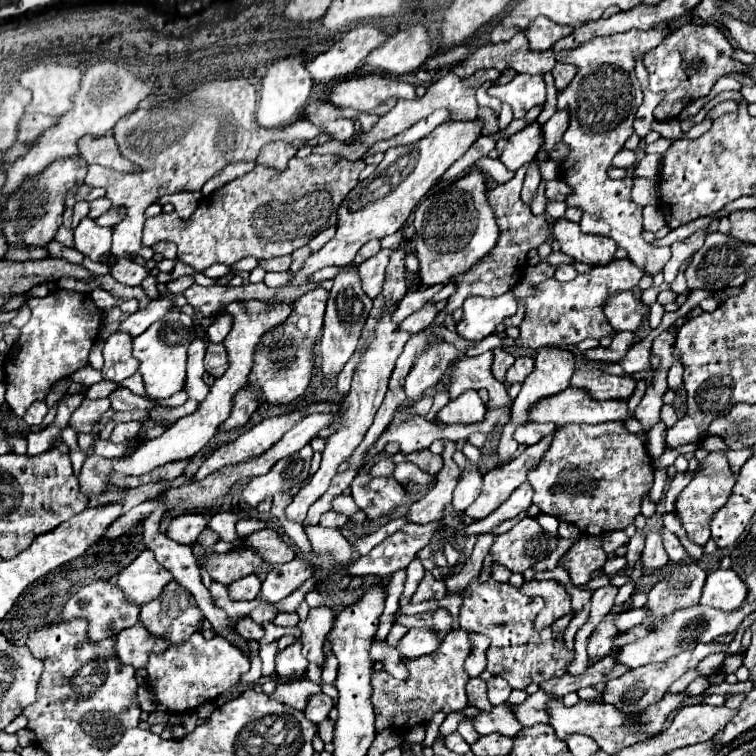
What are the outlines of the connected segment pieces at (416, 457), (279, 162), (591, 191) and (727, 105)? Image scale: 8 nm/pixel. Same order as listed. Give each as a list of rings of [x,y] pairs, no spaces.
[[[424,450],[424,452],[420,452],[420,454],[412,454],[410,460],[412,460],[412,464],[416,464],[418,468],[422,468],[422,470],[426,470],[426,472],[430,472],[430,474],[438,474],[438,472],[442,470],[442,466],[444,466],[442,456],[432,454],[430,450]]]
[[[270,142],[262,148],[262,152],[256,158],[256,164],[270,166],[274,170],[286,170],[288,160],[296,156],[296,148],[288,142]]]
[[[660,28],[646,32],[630,30],[594,38],[574,50],[566,50],[566,62],[574,64],[578,72],[574,80],[558,92],[556,104],[558,110],[566,110],[570,114],[570,124],[562,138],[570,152],[558,168],[558,178],[572,188],[566,204],[582,210],[582,232],[612,238],[628,252],[630,260],[648,274],[656,274],[664,268],[670,258],[670,248],[656,248],[642,238],[642,206],[634,204],[630,196],[634,180],[612,180],[608,176],[608,168],[612,166],[612,158],[624,148],[624,142],[634,132],[634,114],[642,104],[640,82],[634,76],[634,56],[644,56],[654,50],[668,34],[670,30]]]
[[[734,100],[724,101],[720,104],[716,105],[714,108],[711,109],[706,116],[705,119],[710,119],[714,121],[718,116],[727,114],[727,113],[734,113],[738,110],[738,104]]]

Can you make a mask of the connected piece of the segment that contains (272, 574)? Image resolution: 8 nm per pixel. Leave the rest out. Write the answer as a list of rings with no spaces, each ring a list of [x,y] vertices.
[[[292,560],[286,564],[278,564],[272,568],[262,582],[260,600],[264,602],[280,602],[290,596],[296,588],[300,588],[312,576],[312,568],[306,560]]]

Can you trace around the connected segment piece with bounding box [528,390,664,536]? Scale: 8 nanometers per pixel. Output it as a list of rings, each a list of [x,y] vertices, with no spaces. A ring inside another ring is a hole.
[[[646,390],[642,402],[634,412],[634,418],[643,427],[643,433],[639,434],[630,434],[622,422],[594,424],[594,426],[592,424],[558,426],[548,452],[542,456],[540,464],[528,472],[528,482],[534,490],[532,504],[540,506],[542,512],[552,514],[558,520],[574,524],[584,536],[604,536],[606,532],[624,530],[628,524],[632,524],[634,516],[640,512],[640,504],[644,496],[652,488],[654,466],[646,450],[646,435],[660,420],[662,406],[664,406],[662,396],[658,396],[654,390]]]

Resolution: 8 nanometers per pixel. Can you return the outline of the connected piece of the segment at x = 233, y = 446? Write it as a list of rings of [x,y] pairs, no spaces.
[[[292,412],[292,414],[284,414],[284,416],[276,416],[276,418],[266,418],[260,424],[256,424],[252,430],[244,432],[242,436],[238,436],[234,442],[224,444],[222,448],[218,448],[212,456],[208,456],[202,466],[198,468],[198,472],[194,474],[194,482],[204,480],[208,474],[214,474],[218,470],[222,470],[224,466],[230,464],[240,464],[246,462],[250,458],[256,458],[260,454],[264,454],[272,444],[276,444],[298,420],[302,418],[300,412]]]

